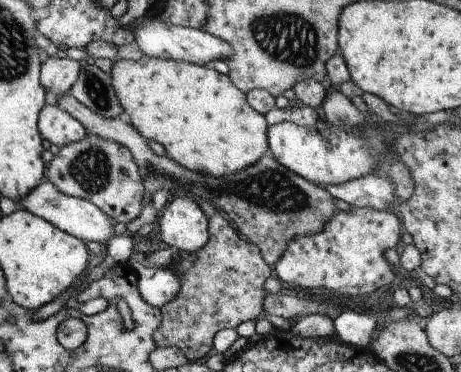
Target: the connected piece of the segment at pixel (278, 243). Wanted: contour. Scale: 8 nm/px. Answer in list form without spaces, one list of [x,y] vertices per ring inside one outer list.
[[[70,94],[62,96],[57,106],[78,120],[88,132],[131,150],[142,177],[143,187],[148,194],[154,195],[156,192],[166,190],[172,197],[185,192],[197,199],[205,200],[218,208],[217,210],[224,210],[230,222],[234,222],[234,226],[238,228],[238,232],[248,236],[249,241],[260,249],[262,258],[271,267],[281,258],[288,241],[320,232],[325,222],[329,221],[338,210],[334,205],[333,196],[326,189],[283,167],[270,150],[244,170],[221,177],[205,175],[184,168],[167,154],[154,153],[150,142],[132,124],[124,122],[119,117],[105,119]]]

